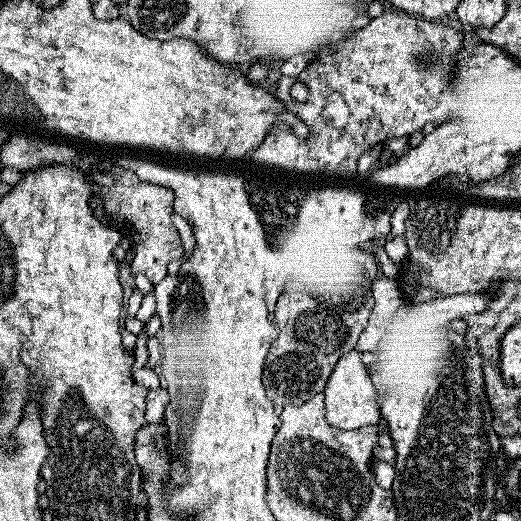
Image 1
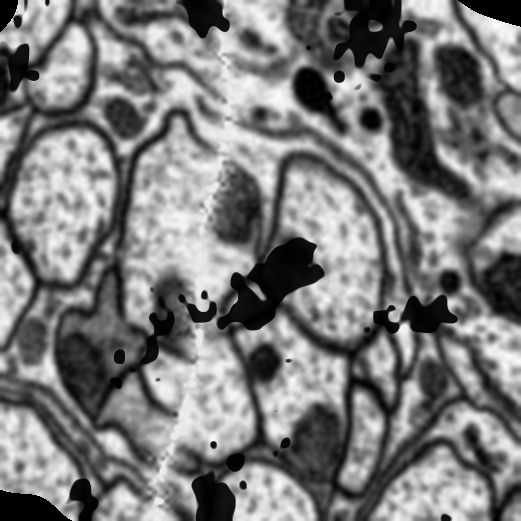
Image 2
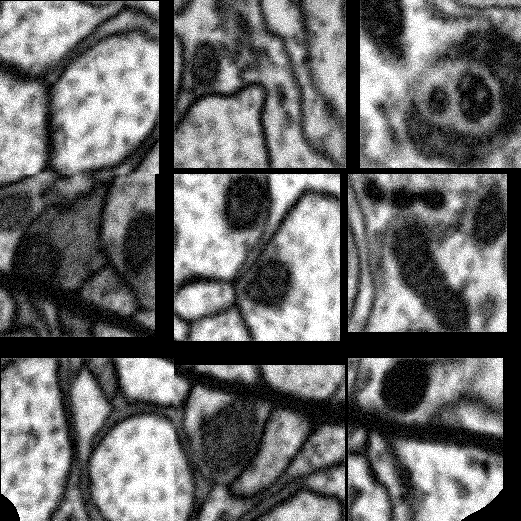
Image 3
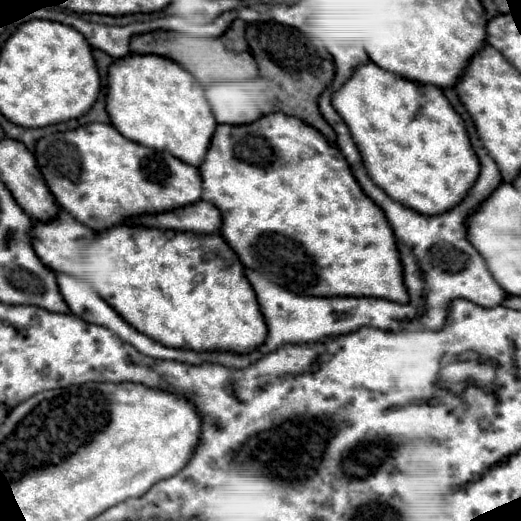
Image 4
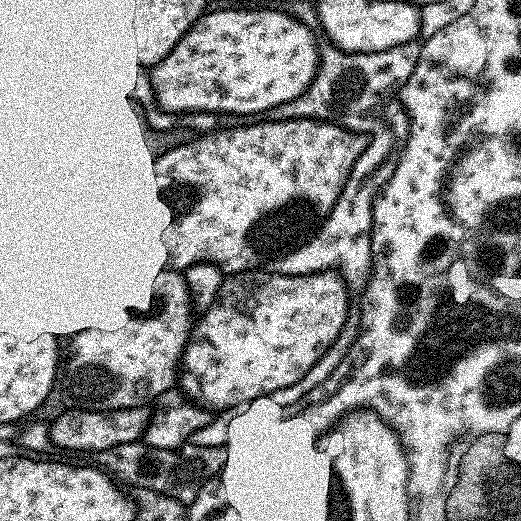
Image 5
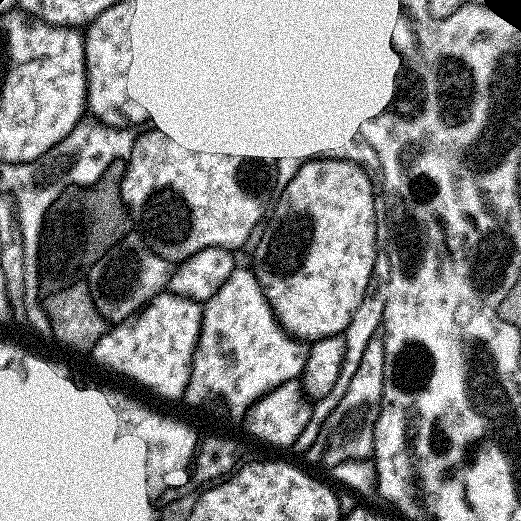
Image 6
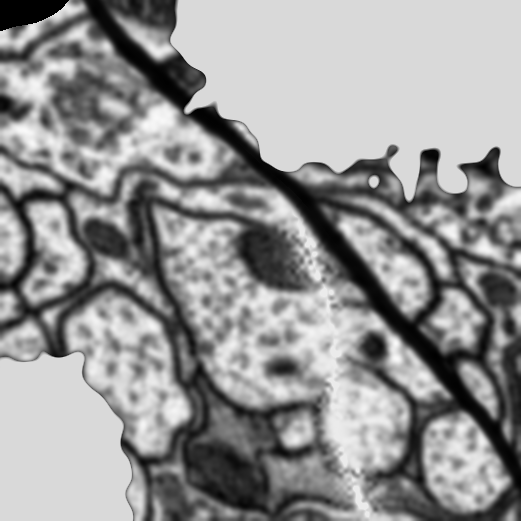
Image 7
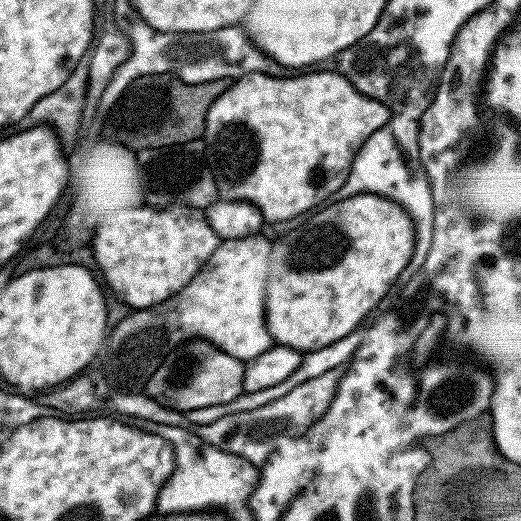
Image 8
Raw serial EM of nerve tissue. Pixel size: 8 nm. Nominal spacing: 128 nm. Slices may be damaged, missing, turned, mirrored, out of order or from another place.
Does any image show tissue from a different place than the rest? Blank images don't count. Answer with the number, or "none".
1

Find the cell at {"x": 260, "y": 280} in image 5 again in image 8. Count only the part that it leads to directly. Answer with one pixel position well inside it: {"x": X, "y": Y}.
{"x": 323, "y": 280}

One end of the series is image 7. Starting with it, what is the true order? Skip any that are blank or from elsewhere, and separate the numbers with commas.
7, 4, 5, 2, 3, 6, 8

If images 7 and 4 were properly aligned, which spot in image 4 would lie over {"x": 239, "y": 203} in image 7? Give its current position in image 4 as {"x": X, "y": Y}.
{"x": 309, "y": 308}

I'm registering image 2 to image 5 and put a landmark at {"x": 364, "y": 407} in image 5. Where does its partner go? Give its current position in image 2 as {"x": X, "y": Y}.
{"x": 435, "y": 207}

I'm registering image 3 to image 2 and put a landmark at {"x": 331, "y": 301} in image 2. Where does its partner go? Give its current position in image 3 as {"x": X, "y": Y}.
{"x": 288, "y": 381}

